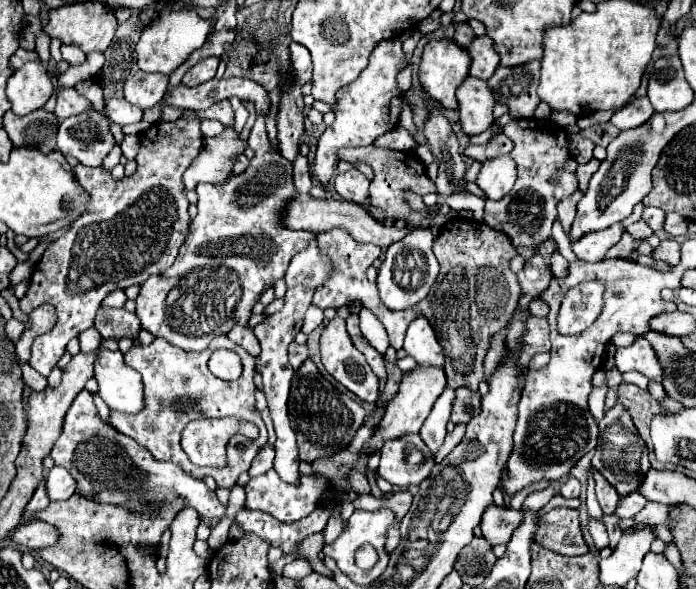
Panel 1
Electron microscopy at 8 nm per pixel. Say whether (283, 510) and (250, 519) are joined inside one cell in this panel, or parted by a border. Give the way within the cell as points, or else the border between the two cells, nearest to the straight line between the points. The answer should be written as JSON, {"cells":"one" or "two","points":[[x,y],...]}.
{"cells":"two","points":[[245,505],[249,509],[263,510],[265,513],[271,514],[274,518],[288,524],[302,520],[302,518],[312,514],[316,508],[328,507]]}

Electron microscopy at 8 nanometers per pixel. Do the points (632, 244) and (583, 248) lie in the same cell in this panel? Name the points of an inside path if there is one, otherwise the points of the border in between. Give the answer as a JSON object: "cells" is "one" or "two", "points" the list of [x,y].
{"cells":"two","points":[[605,260],[605,255],[607,254],[607,252],[613,246],[618,244],[625,231]]}

